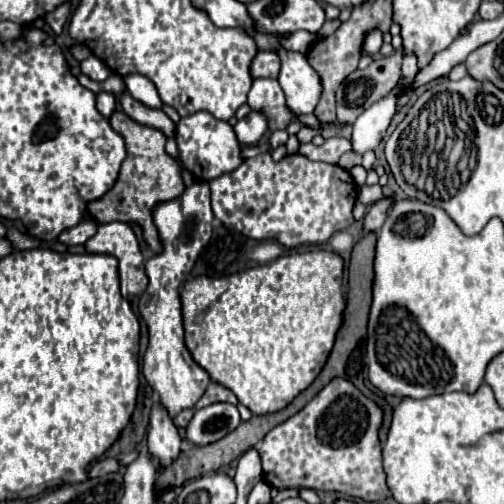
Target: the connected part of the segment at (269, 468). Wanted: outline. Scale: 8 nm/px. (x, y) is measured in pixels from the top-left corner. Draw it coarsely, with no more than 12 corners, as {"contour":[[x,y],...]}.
{"contour":[[333,379],[257,445],[275,489],[389,495],[383,409]]}

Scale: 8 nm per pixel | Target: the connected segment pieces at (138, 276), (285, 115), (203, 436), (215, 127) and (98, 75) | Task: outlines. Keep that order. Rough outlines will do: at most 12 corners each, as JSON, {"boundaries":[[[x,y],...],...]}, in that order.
{"boundaries":[[[127,223],[99,225],[87,253],[119,261],[123,297],[147,289],[139,239]],[[253,79],[247,105],[285,129],[293,115],[277,79]],[[229,403],[199,409],[185,429],[191,445],[209,445],[241,423]],[[207,111],[183,117],[175,139],[195,181],[241,163],[227,121]],[[95,55],[81,61],[81,71],[93,81],[111,75],[107,65]]]}

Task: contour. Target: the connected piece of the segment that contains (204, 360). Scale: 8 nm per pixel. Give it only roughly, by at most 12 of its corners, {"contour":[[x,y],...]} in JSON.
{"contour":[[321,248],[181,287],[185,345],[253,415],[313,383],[345,309]]}

